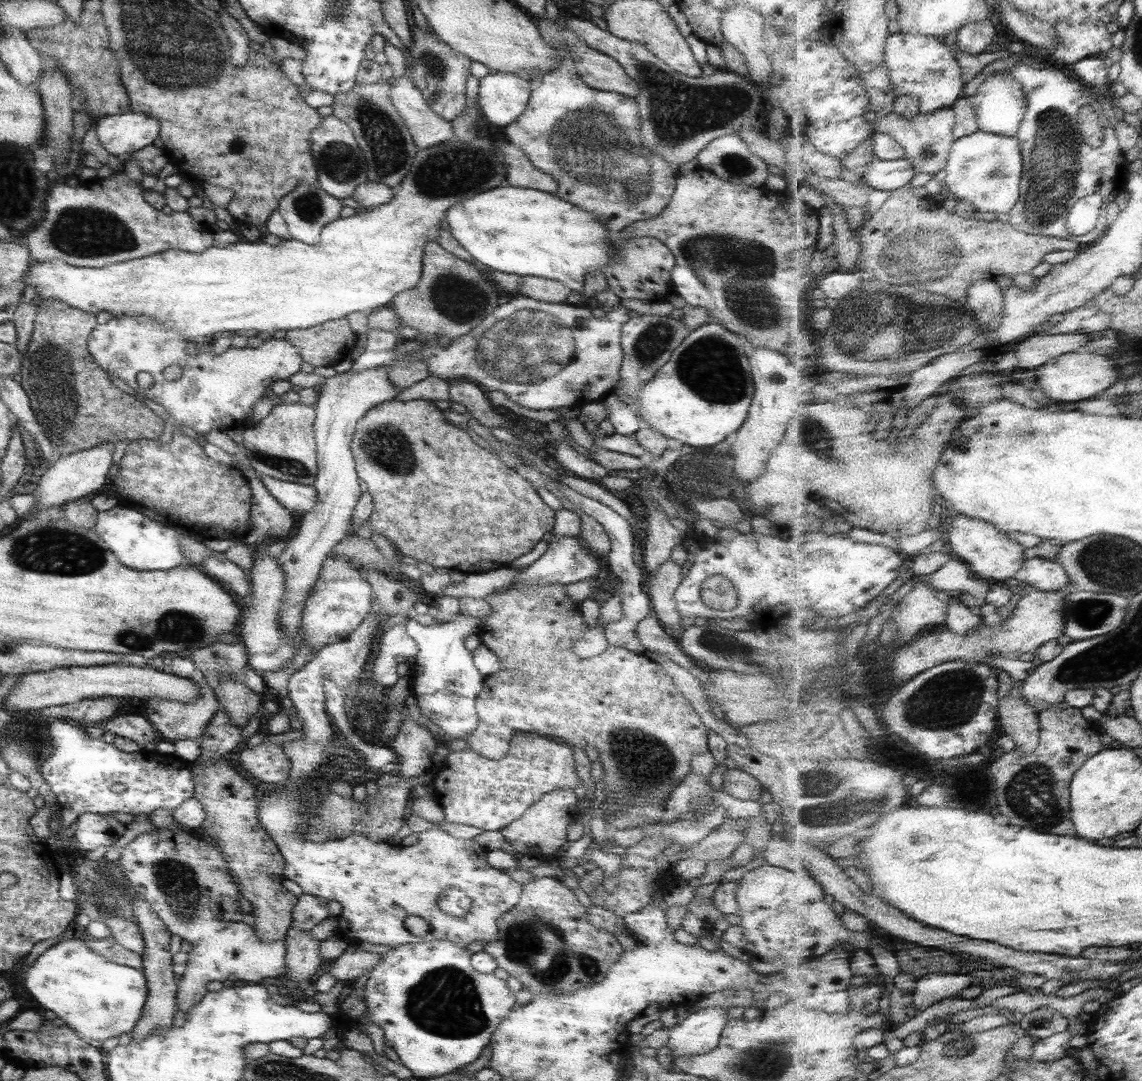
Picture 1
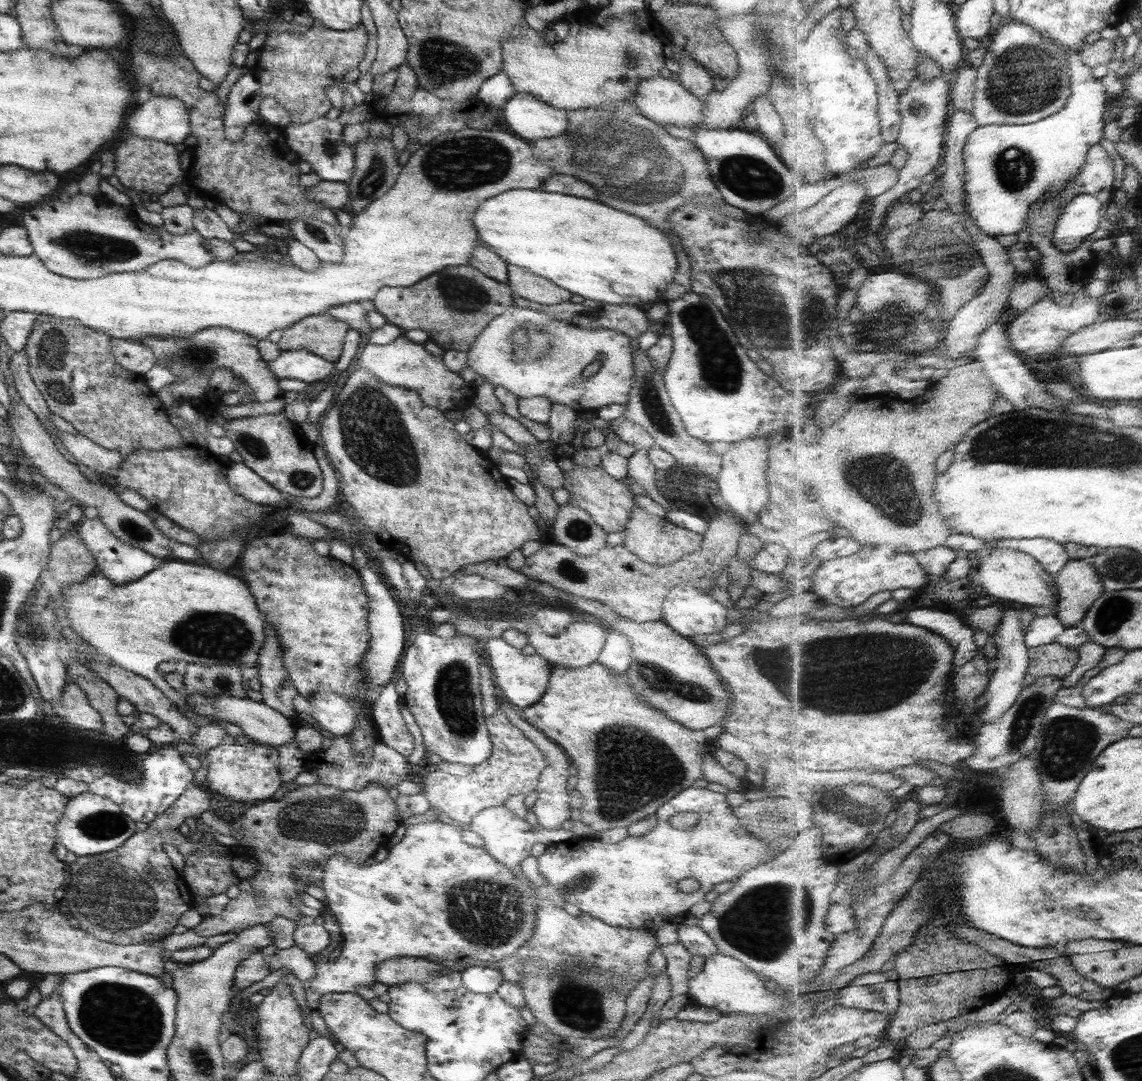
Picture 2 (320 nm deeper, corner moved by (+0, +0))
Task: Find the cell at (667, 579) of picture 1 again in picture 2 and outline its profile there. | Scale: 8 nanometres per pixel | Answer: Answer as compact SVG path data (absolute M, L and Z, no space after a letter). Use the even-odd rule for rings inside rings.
M636 504L633 510L629 511L622 535L623 542L621 545L623 548L626 548L642 562L654 566L670 564L684 554L695 552L702 541L702 535L685 530L685 528L681 528L680 526L673 526L670 522L665 521L665 526L663 526L663 518L646 513Z

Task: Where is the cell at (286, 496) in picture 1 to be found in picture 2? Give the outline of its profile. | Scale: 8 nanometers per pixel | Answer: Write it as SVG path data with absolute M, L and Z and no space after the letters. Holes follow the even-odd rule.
M228 463L225 478L229 488L233 489L239 496L255 504L282 506L285 497L275 490L270 484L259 478L245 463Z

